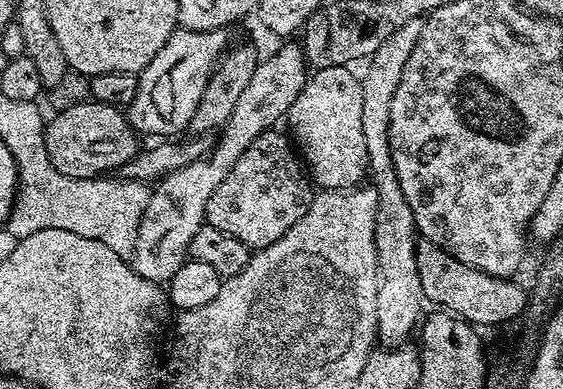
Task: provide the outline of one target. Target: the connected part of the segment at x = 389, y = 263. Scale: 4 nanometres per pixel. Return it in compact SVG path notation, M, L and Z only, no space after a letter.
M420 17L407 19L407 23L399 27L399 31L387 35L387 39L379 43L379 47L373 52L373 56L368 58L364 66L366 67L365 73L360 74L363 89L363 134L369 160L367 177L372 189L377 193L377 209L375 210L377 341L385 347L406 344L412 338L409 337L412 333L414 336L423 317L419 267L415 267L415 251L419 234L415 215L411 215L411 206L407 204L407 198L404 197L399 187L399 177L395 175L395 165L391 159L389 128L391 127L391 99L395 99L399 79L403 79L403 67L407 59L411 59L411 51L415 51L415 43L419 43L419 35L424 26L425 22Z

